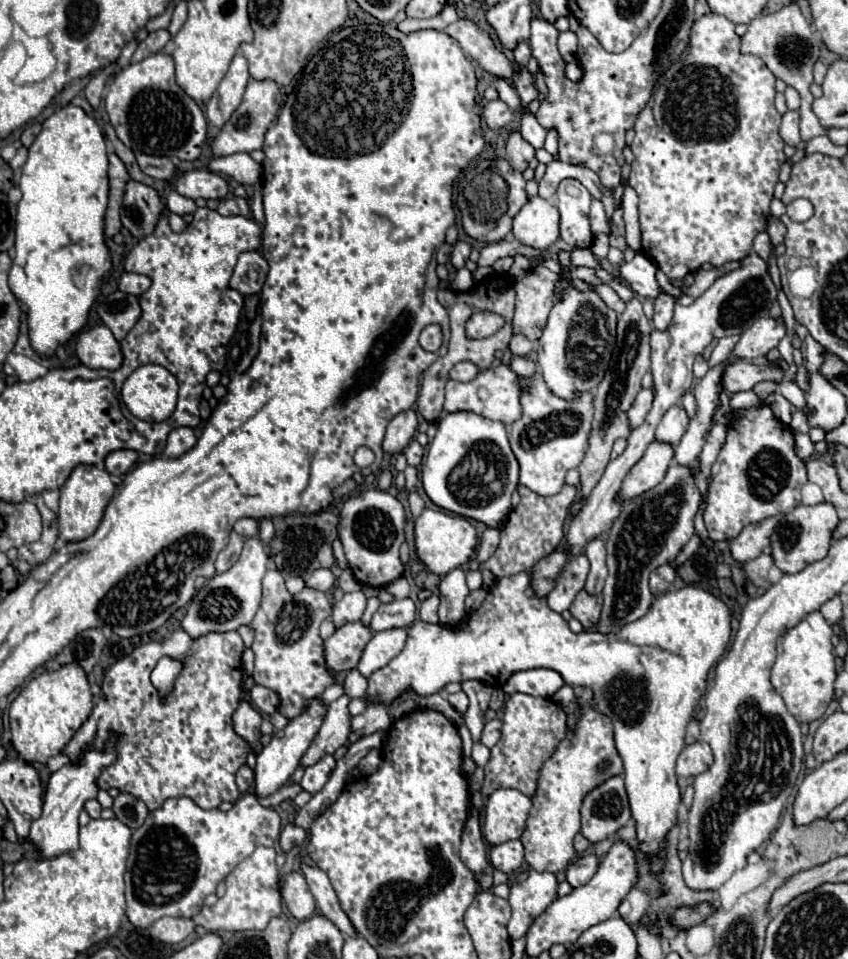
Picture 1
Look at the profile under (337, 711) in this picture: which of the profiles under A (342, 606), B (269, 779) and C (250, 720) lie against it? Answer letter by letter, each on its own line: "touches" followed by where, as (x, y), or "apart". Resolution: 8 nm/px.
A: apart
B: touches (315, 734)
C: apart

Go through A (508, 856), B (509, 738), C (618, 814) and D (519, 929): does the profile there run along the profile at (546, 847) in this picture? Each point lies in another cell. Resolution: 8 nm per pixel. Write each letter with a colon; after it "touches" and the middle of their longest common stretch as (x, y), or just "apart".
A: touches (524, 851)
B: touches (545, 762)
C: touches (588, 792)
D: touches (542, 871)

